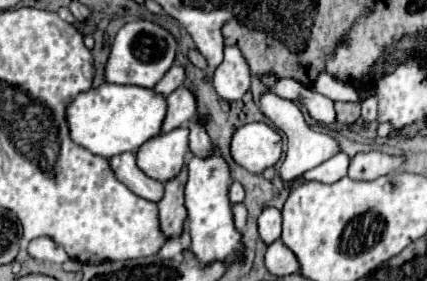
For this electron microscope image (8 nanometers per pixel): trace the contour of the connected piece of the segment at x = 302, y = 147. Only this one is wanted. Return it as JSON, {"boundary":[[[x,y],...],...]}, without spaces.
{"boundary":[[[269,91],[269,93],[265,93],[265,95],[261,97],[261,105],[259,105],[259,107],[261,107],[261,111],[265,113],[265,117],[267,117],[277,129],[281,129],[281,131],[287,135],[285,161],[283,161],[283,165],[281,165],[279,171],[277,171],[277,175],[279,175],[283,181],[291,181],[291,179],[295,179],[295,177],[301,177],[305,171],[321,165],[323,161],[331,159],[333,155],[337,155],[337,153],[341,151],[339,141],[337,141],[335,137],[331,137],[331,135],[327,135],[327,133],[317,133],[317,131],[313,131],[313,129],[305,123],[303,113],[299,111],[299,107],[297,107],[293,101],[281,99],[281,97],[277,97],[275,93]]]}

